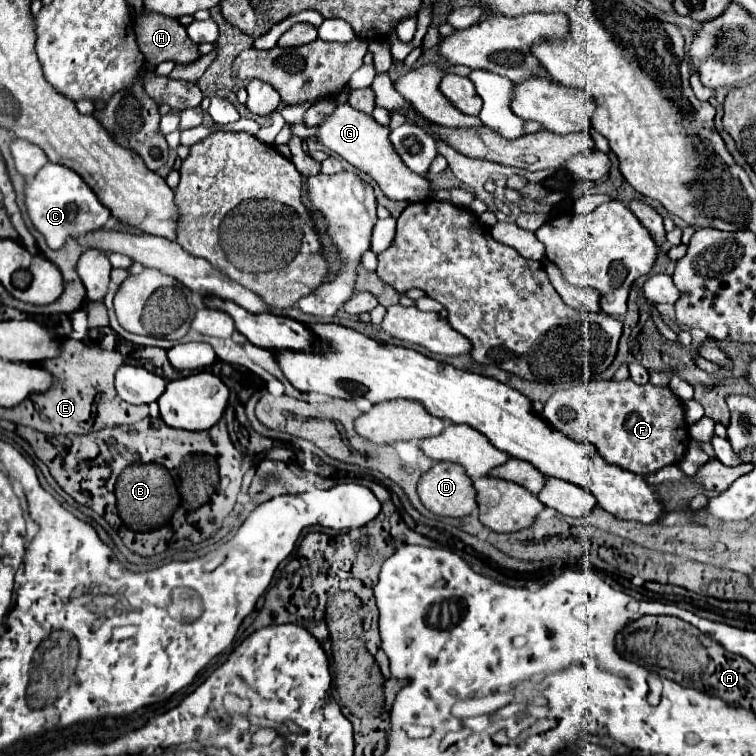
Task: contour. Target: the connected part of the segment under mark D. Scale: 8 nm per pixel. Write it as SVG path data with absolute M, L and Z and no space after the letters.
M434 463L434 467L420 477L418 495L422 505L434 515L468 515L476 507L476 489L462 465L456 463Z

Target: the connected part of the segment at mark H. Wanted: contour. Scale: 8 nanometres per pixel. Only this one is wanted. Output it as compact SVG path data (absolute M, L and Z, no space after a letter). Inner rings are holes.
M144 9L136 17L136 39L146 61L154 67L162 61L192 63L200 57L198 45L190 41L186 27L168 15L160 15Z

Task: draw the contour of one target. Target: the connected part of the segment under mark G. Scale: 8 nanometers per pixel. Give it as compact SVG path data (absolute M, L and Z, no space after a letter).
M344 103L344 105L336 105L336 109L322 119L322 123L318 125L316 137L330 151L338 153L342 159L346 159L348 163L352 163L360 171L368 173L380 185L380 189L384 191L386 197L396 199L396 201L400 201L400 199L408 199L408 201L426 199L430 195L428 181L418 173L410 173L410 169L406 169L406 165L402 165L398 153L394 153L388 133L390 133L390 129L386 125L380 125L374 117L370 117L362 111L356 111L350 103Z

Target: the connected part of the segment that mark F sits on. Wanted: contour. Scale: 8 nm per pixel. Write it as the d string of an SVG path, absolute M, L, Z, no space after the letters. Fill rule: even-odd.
M598 379L556 391L544 403L542 417L568 439L592 443L608 463L636 475L646 475L678 463L690 439L682 401L676 399L668 387L656 387L652 383L640 387L630 379Z

